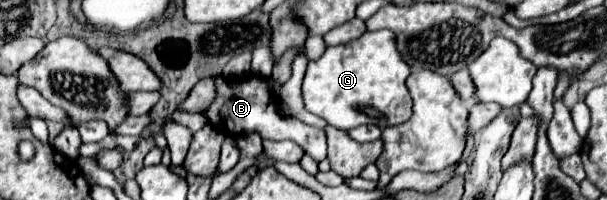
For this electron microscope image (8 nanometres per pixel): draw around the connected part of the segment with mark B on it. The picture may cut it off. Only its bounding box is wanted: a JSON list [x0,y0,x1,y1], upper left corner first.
[205,76,327,162]

